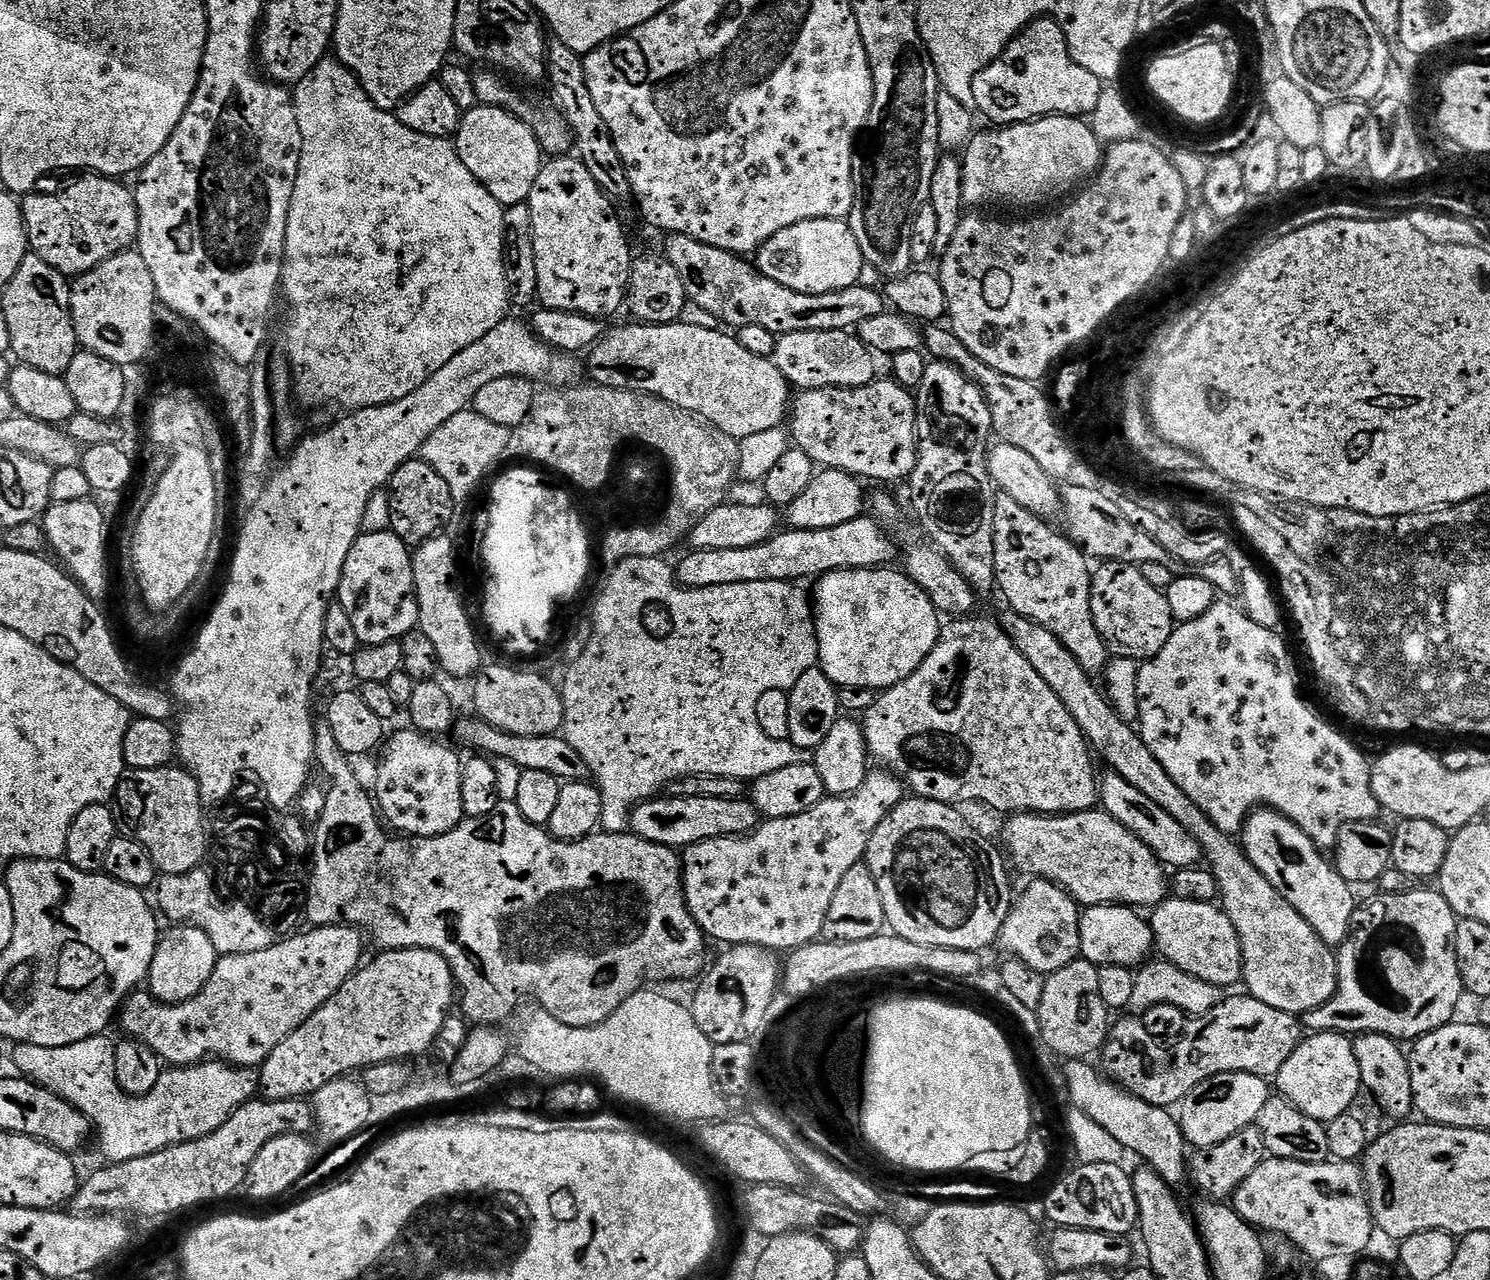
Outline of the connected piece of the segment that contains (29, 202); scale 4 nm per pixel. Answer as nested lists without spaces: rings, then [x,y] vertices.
[[[99,174],[81,176],[84,177],[61,192],[37,191],[25,195],[22,200],[29,249],[42,258],[42,262],[50,262],[54,270],[69,278],[83,276],[114,254],[129,251],[138,234],[138,210],[133,189],[116,178]]]

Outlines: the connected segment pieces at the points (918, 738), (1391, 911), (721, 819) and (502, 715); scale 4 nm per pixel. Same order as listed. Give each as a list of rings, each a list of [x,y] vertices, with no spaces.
[[[973,614],[963,618],[952,618],[941,627],[940,637],[934,646],[934,650],[930,650],[930,654],[926,654],[926,658],[922,662],[922,666],[918,666],[918,670],[914,670],[914,674],[907,676],[902,682],[898,682],[892,688],[885,688],[879,693],[880,696],[868,708],[868,713],[862,716],[862,727],[864,737],[866,738],[866,746],[868,747],[868,755],[873,761],[876,760],[881,769],[887,770],[892,775],[897,776],[904,783],[905,789],[909,793],[921,796],[924,800],[933,800],[934,802],[942,802],[943,804],[951,804],[953,806],[961,806],[960,804],[968,804],[973,800],[976,804],[985,804],[988,808],[993,808],[996,812],[1004,812],[1003,814],[1019,814],[1022,812],[1034,812],[1046,816],[1063,816],[1065,812],[1090,812],[1100,804],[1100,781],[1098,779],[1098,771],[1092,765],[1094,761],[1094,753],[1088,747],[1088,739],[1082,734],[1082,730],[1078,730],[1078,722],[1074,722],[1074,718],[1070,718],[1070,714],[1066,711],[1066,706],[1062,706],[1062,702],[1058,702],[1058,694],[1054,694],[1054,690],[1050,690],[1050,686],[1046,686],[1046,682],[1042,682],[1042,678],[1038,678],[1038,670],[1034,670],[1034,666],[1030,666],[1030,662],[1026,662],[1026,658],[1022,658],[1022,654],[1018,654],[1018,646],[1014,646],[1014,642],[1004,633],[1003,627],[992,620],[987,620],[981,614]]]
[[[1420,888],[1417,892],[1376,894],[1369,904],[1361,903],[1353,914],[1348,939],[1338,948],[1336,992],[1322,1007],[1303,1013],[1303,1027],[1309,1033],[1373,1032],[1397,1042],[1415,1042],[1428,1032],[1453,1023],[1460,995],[1466,992],[1456,957],[1457,921],[1450,902],[1439,890],[1427,892]]]
[[[668,794],[663,798],[643,800],[641,804],[635,805],[631,812],[632,835],[641,836],[646,842],[654,842],[677,850],[683,850],[691,844],[713,840],[719,836],[747,834],[759,828],[762,823],[760,812],[748,798],[686,797]]]
[[[486,664],[476,674],[473,683],[477,717],[496,729],[523,737],[552,736],[563,729],[563,695],[559,689],[549,684],[545,675]]]

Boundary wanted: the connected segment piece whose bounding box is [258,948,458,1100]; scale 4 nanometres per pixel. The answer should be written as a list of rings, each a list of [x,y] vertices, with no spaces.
[[[399,948],[393,952],[384,950],[376,955],[380,956],[372,961],[369,959],[357,968],[321,1008],[314,1010],[314,1014],[310,1014],[310,1018],[298,1026],[298,1030],[282,1038],[282,1042],[270,1050],[258,1068],[258,1088],[263,1099],[308,1098],[313,1092],[322,1090],[326,1082],[334,1082],[378,1063],[407,1061],[412,1058],[408,1056],[420,1056],[432,1043],[440,1040],[440,1031],[453,1011],[454,997],[458,992],[456,979],[452,977],[446,958],[425,948]]]

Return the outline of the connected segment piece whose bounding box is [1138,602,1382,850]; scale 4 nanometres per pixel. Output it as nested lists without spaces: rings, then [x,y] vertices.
[[[1215,602],[1200,617],[1192,621],[1177,623],[1166,646],[1163,646],[1162,650],[1159,650],[1151,660],[1140,664],[1138,674],[1139,734],[1146,742],[1146,746],[1150,746],[1150,754],[1154,754],[1158,762],[1162,762],[1166,774],[1170,774],[1170,778],[1178,782],[1180,789],[1200,807],[1202,814],[1206,814],[1210,822],[1214,822],[1214,826],[1218,826],[1218,830],[1229,834],[1239,833],[1253,809],[1267,806],[1274,811],[1281,812],[1290,822],[1301,827],[1303,833],[1310,838],[1311,842],[1314,842],[1314,846],[1321,850],[1335,849],[1339,831],[1347,823],[1375,821],[1378,817],[1376,815],[1381,815],[1380,803],[1378,798],[1374,798],[1372,789],[1372,764],[1334,725],[1327,724],[1314,709],[1308,708],[1307,702],[1300,697],[1300,680],[1296,677],[1296,664],[1292,661],[1292,656],[1288,653],[1283,638],[1279,636],[1280,632],[1260,626],[1258,622],[1249,618],[1243,607],[1236,604],[1235,606]]]

